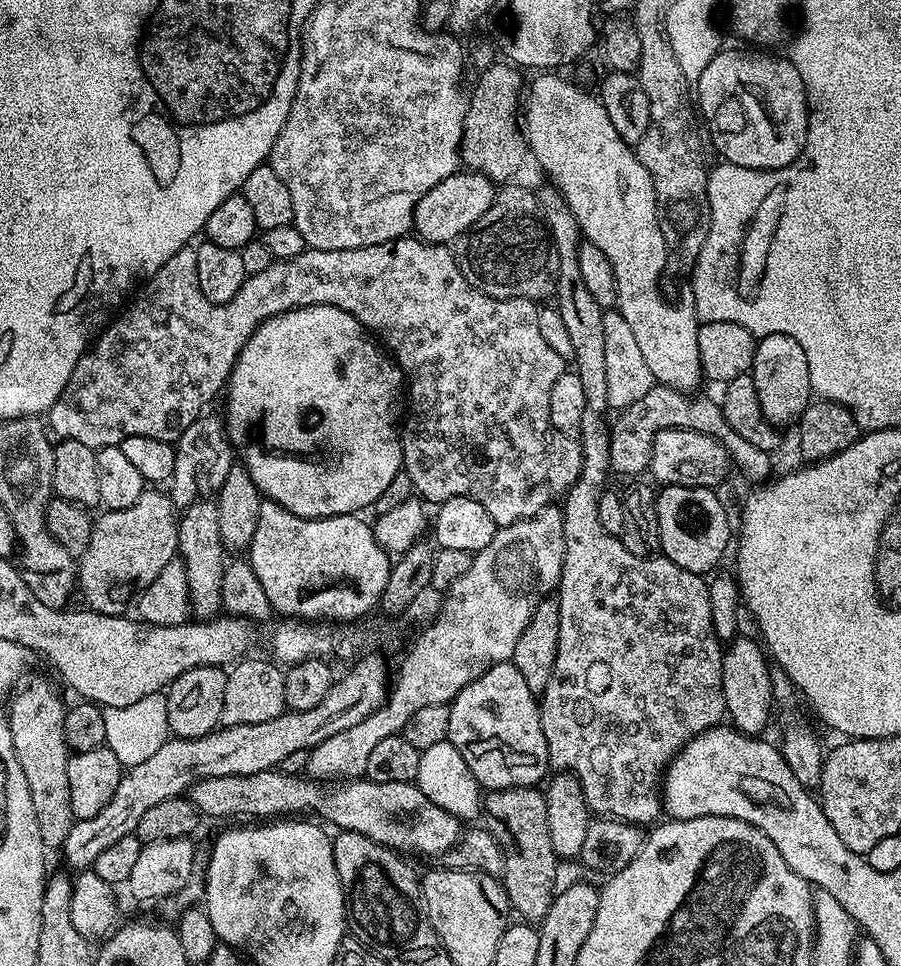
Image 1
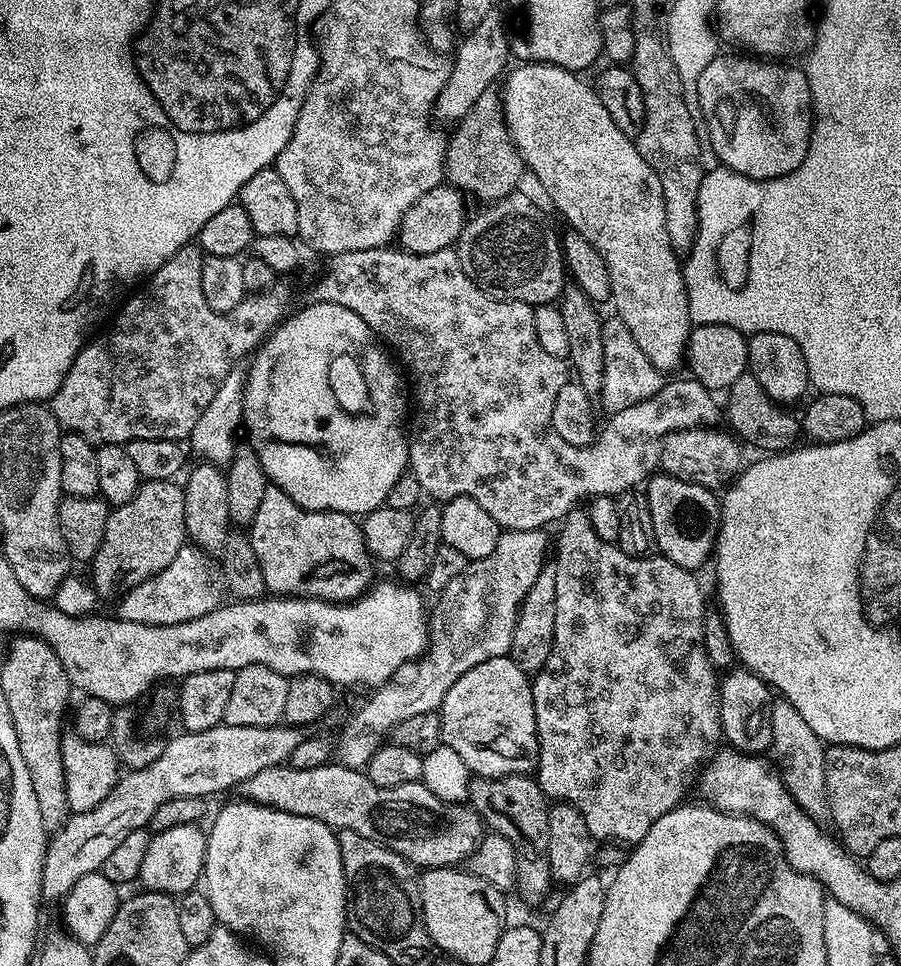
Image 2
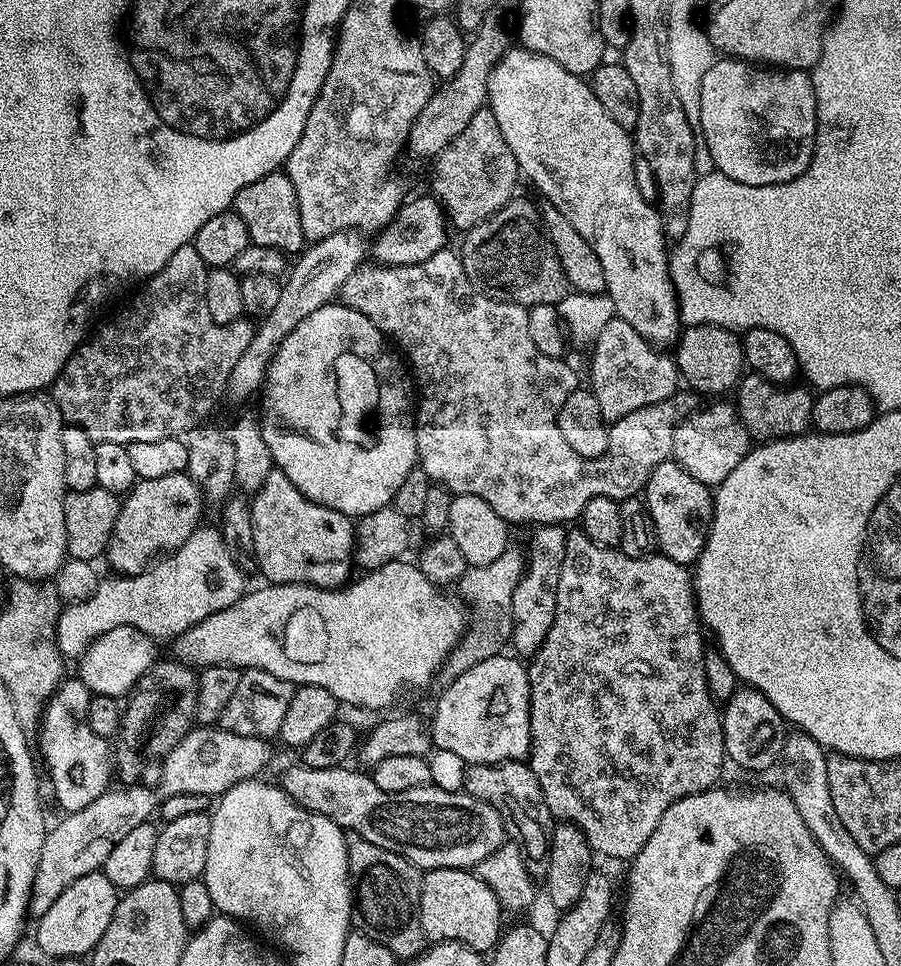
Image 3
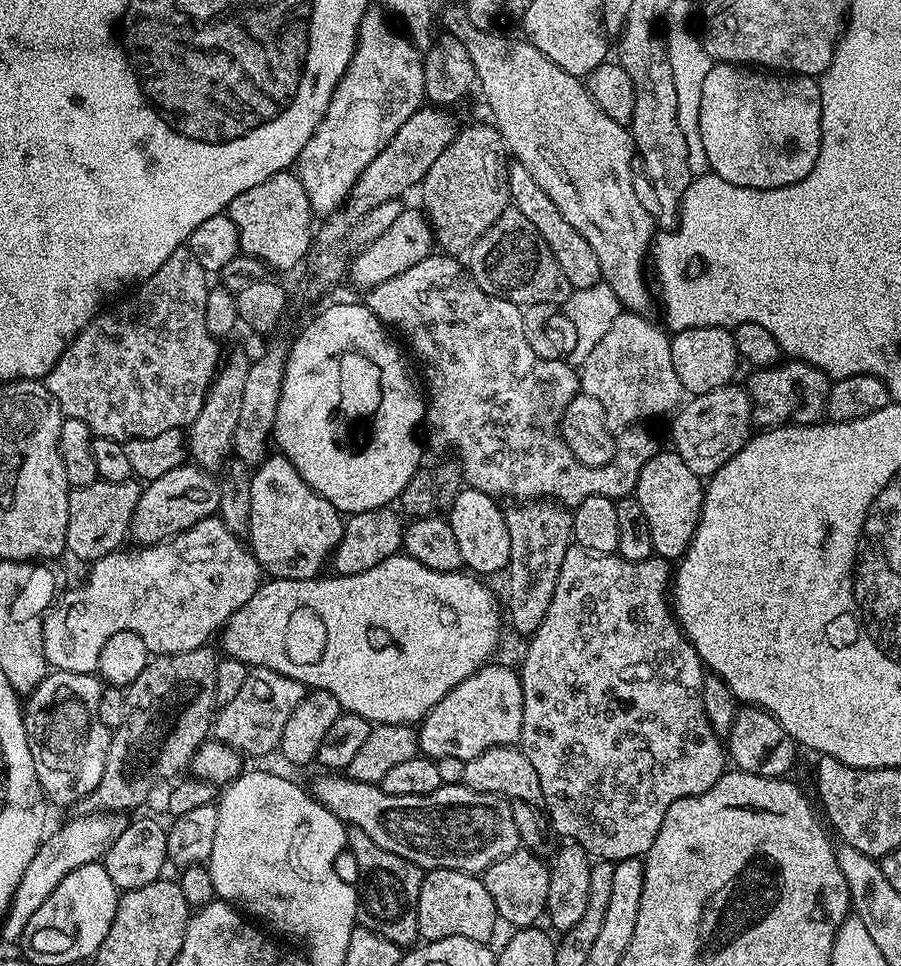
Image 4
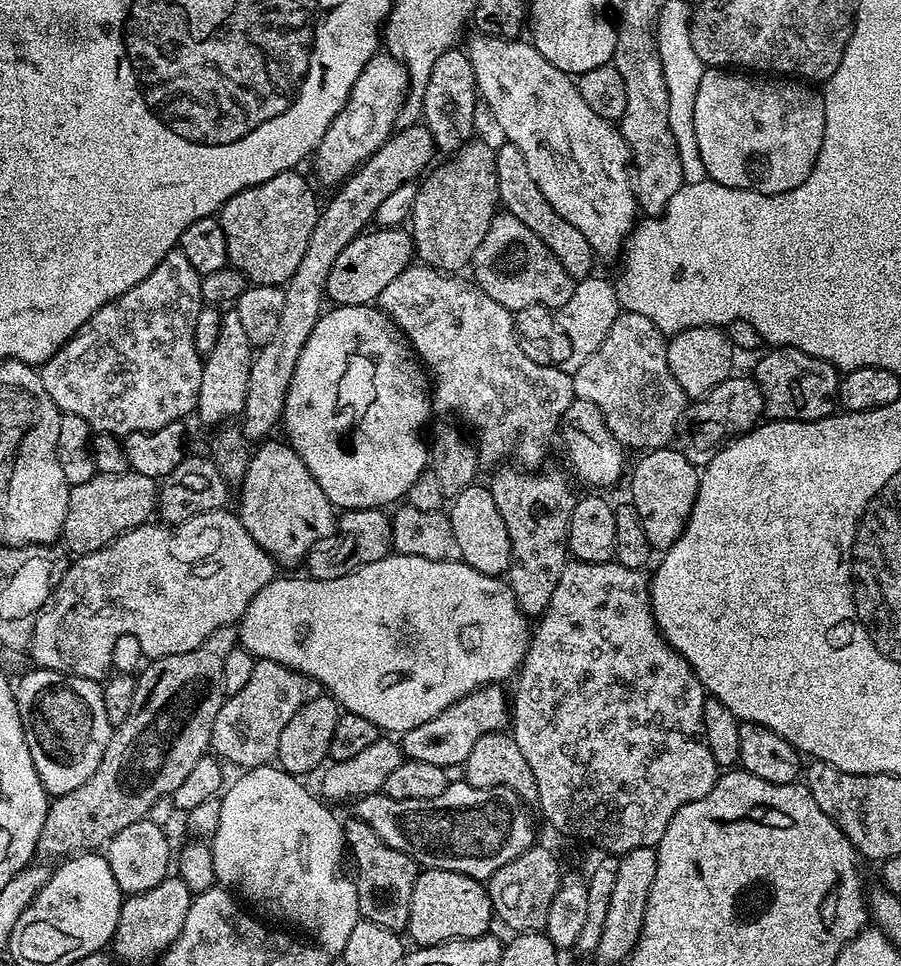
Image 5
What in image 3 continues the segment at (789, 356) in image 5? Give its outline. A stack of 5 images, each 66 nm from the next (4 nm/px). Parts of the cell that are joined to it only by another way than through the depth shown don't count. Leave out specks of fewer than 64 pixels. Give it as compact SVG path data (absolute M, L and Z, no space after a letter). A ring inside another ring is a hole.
M755 374L740 377L740 382L734 389L736 413L739 414L753 441L767 442L782 440L789 436L802 436L812 428L813 393L807 387L804 387L805 389L796 387L787 388L771 384L766 378Z

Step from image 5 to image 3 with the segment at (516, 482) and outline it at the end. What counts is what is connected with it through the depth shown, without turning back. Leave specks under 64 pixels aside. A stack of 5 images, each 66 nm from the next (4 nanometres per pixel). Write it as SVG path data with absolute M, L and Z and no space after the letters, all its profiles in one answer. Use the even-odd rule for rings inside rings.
M541 524L529 532L532 533L528 536L524 575L521 576L518 586L514 586L512 599L510 648L520 658L535 656L542 642L546 642L550 626L554 626L554 610L558 606L558 578L562 574L562 558L566 554L568 537L568 532L558 524Z

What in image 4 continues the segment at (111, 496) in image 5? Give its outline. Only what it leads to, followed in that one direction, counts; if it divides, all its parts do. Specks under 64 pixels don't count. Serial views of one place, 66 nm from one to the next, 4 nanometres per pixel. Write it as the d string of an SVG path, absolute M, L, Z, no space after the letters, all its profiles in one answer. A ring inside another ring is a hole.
M97 478L90 486L72 488L68 494L70 518L66 522L66 548L80 560L91 562L117 551L130 536L130 527L138 498L141 481L133 478L122 482L106 482Z

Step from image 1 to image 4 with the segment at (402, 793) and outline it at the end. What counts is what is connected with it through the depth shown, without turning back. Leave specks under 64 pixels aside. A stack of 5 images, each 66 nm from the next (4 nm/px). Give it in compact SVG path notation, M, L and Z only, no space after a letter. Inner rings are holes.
M320 774L316 780L316 788L314 787L314 795L322 806L326 806L326 810L330 810L330 814L334 814L343 820L345 825L363 830L367 836L374 842L378 842L378 846L382 846L382 850L390 850L390 854L398 854L398 858L406 858L410 862L414 862L422 870L431 870L433 868L449 868L450 870L458 870L459 872L470 872L473 874L482 874L494 862L498 862L498 858L506 858L506 854L514 854L516 848L521 847L522 841L518 834L518 826L514 822L514 814L510 810L508 801L498 794L486 794L485 792L475 792L470 790L463 782L456 784L444 784L438 790L434 790L430 794L422 794L421 796L395 796L394 794L386 794L380 788L379 784L367 784L366 782L358 782L352 780L346 774Z

